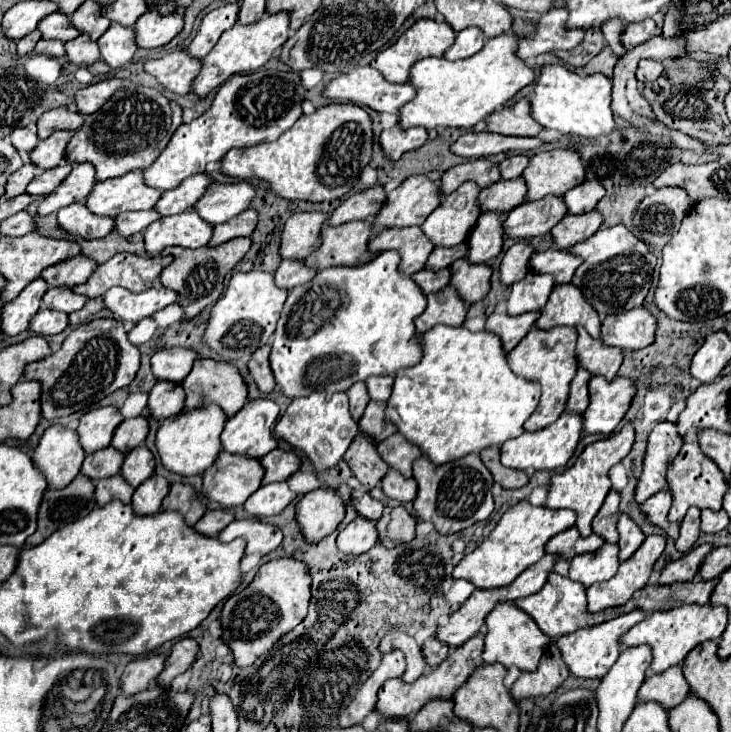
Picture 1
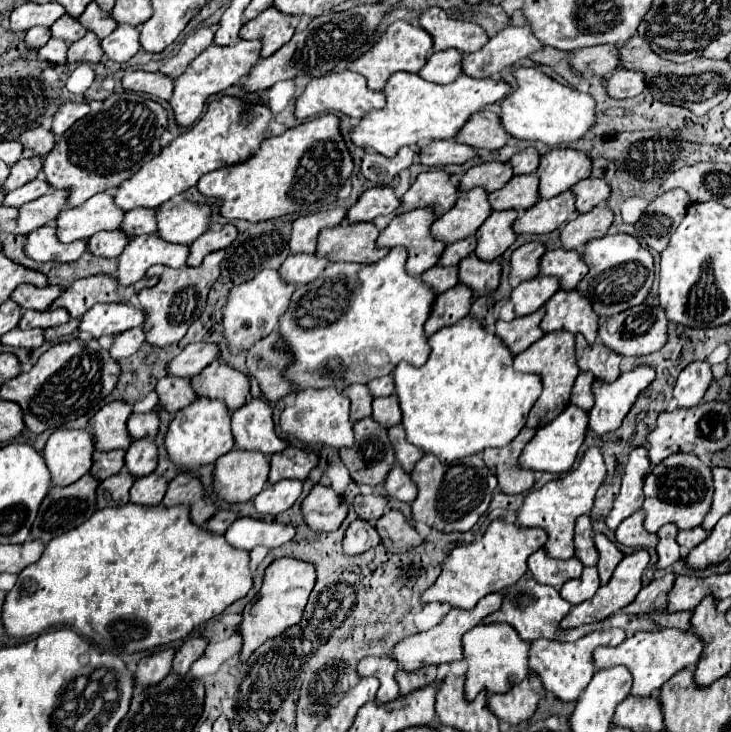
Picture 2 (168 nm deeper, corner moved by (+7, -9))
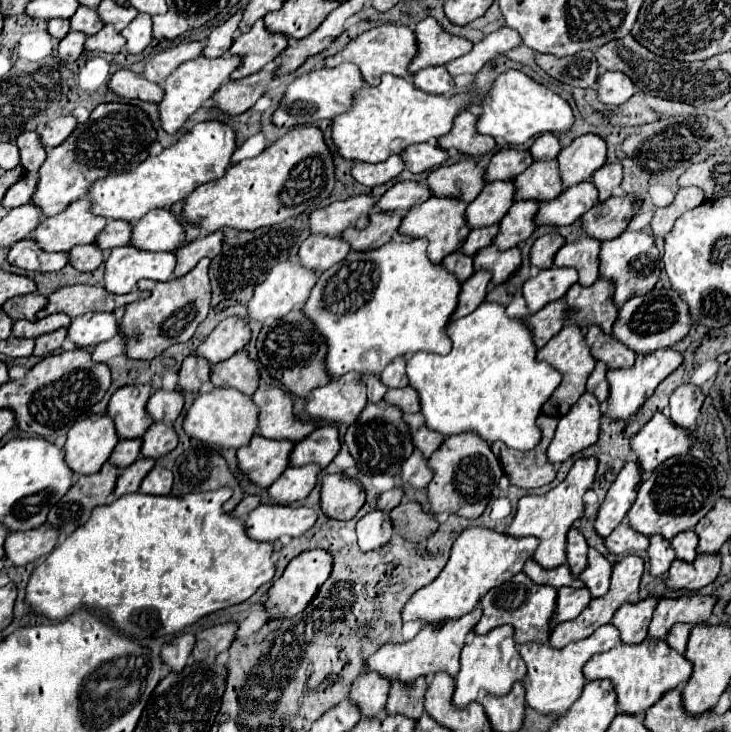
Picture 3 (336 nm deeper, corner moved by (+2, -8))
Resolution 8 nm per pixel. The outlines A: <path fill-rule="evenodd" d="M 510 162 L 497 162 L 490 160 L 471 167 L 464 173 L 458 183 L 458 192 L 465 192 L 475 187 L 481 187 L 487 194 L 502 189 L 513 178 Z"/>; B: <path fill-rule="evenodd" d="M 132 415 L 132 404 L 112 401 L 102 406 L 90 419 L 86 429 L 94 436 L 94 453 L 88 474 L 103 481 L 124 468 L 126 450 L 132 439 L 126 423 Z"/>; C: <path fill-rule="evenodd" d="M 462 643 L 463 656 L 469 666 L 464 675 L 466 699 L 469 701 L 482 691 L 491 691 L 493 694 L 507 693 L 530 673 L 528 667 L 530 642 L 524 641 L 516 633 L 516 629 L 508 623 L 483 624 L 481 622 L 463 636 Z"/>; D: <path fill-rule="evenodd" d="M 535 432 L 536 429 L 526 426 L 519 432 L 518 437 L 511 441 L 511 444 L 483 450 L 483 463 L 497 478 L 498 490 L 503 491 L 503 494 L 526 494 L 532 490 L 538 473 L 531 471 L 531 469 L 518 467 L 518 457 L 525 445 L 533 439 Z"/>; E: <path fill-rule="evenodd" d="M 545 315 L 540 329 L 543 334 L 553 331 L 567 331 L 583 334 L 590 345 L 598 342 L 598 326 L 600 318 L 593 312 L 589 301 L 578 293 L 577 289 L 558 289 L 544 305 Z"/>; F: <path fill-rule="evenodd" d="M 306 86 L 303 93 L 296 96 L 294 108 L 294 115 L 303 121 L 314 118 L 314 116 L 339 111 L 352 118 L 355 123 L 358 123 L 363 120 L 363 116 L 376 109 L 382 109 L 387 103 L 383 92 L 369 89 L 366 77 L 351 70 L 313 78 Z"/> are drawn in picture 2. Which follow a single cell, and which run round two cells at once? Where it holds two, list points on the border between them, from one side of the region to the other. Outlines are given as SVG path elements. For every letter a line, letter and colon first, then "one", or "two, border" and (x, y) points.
A: one
B: two, border (125, 450), (114, 448), (106, 451), (94, 451)
C: one
D: one
E: one
F: one

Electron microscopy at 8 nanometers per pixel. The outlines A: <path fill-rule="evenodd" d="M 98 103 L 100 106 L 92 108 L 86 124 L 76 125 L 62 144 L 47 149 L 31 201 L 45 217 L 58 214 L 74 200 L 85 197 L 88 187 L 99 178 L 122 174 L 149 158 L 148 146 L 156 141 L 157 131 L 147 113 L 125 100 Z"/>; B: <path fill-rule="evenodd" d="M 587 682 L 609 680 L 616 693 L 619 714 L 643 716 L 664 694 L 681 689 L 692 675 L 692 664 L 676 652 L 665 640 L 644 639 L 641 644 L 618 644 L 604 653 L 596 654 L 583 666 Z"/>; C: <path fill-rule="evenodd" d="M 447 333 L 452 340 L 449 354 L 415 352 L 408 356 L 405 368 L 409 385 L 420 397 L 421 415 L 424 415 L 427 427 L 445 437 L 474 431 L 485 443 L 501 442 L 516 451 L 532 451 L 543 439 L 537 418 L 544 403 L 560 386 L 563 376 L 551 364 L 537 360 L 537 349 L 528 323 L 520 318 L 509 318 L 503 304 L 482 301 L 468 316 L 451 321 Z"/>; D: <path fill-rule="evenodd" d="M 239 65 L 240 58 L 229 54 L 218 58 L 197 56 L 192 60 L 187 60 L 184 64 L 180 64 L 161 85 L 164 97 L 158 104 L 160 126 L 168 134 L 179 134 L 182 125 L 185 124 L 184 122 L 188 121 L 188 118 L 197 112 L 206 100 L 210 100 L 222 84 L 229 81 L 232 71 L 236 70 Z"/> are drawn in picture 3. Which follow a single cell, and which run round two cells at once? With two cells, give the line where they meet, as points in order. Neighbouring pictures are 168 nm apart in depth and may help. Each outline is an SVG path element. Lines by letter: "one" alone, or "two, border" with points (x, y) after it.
A: one
B: one
C: one
D: one

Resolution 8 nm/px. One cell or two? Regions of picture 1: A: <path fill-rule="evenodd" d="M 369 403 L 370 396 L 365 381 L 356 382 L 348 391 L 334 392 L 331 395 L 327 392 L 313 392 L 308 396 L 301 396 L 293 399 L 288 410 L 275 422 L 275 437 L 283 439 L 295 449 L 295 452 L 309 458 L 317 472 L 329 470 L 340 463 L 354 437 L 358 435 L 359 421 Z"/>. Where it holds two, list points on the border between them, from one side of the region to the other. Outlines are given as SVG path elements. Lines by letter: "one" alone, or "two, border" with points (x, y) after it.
A: two, border (346, 391), (350, 414), (358, 422)

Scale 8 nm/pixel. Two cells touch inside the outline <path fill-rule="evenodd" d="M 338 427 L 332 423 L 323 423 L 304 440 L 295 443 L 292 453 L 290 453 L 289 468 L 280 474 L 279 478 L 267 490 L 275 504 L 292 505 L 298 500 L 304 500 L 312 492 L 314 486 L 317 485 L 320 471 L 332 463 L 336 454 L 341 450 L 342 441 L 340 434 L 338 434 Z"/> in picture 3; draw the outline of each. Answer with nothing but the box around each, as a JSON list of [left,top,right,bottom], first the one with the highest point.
[[289,423,342,469],[267,464,322,505]]

